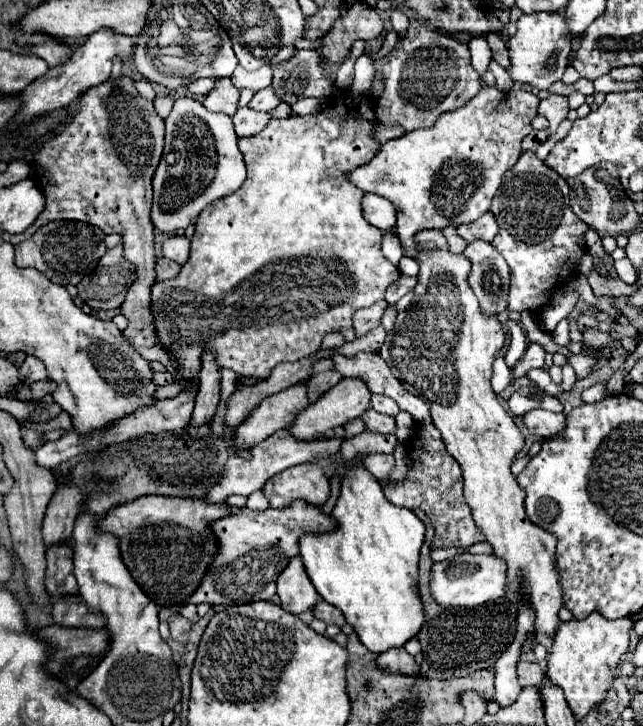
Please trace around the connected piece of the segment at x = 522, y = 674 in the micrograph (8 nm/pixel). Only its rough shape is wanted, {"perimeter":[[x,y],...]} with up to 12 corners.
{"perimeter":[[518,662],[520,686],[538,686],[544,670],[534,662]]}

